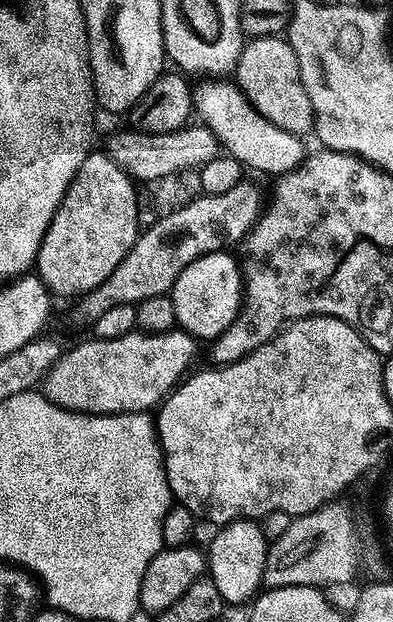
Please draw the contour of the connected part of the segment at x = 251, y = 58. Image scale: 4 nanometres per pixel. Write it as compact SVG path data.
M262 35L249 38L247 42L239 48L240 56L234 68L235 86L243 91L266 121L278 125L278 129L286 129L291 135L307 136L307 131L309 134L314 127L312 106L306 85L302 85L298 57L287 38Z

